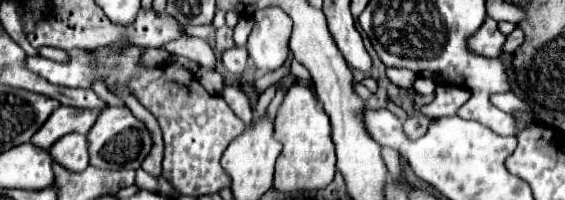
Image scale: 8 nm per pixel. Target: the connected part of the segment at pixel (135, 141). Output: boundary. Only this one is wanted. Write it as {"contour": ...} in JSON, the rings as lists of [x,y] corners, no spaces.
{"contour":[[[105,107],[91,127],[87,139],[91,165],[101,169],[139,169],[153,147],[149,129],[127,107]]]}

